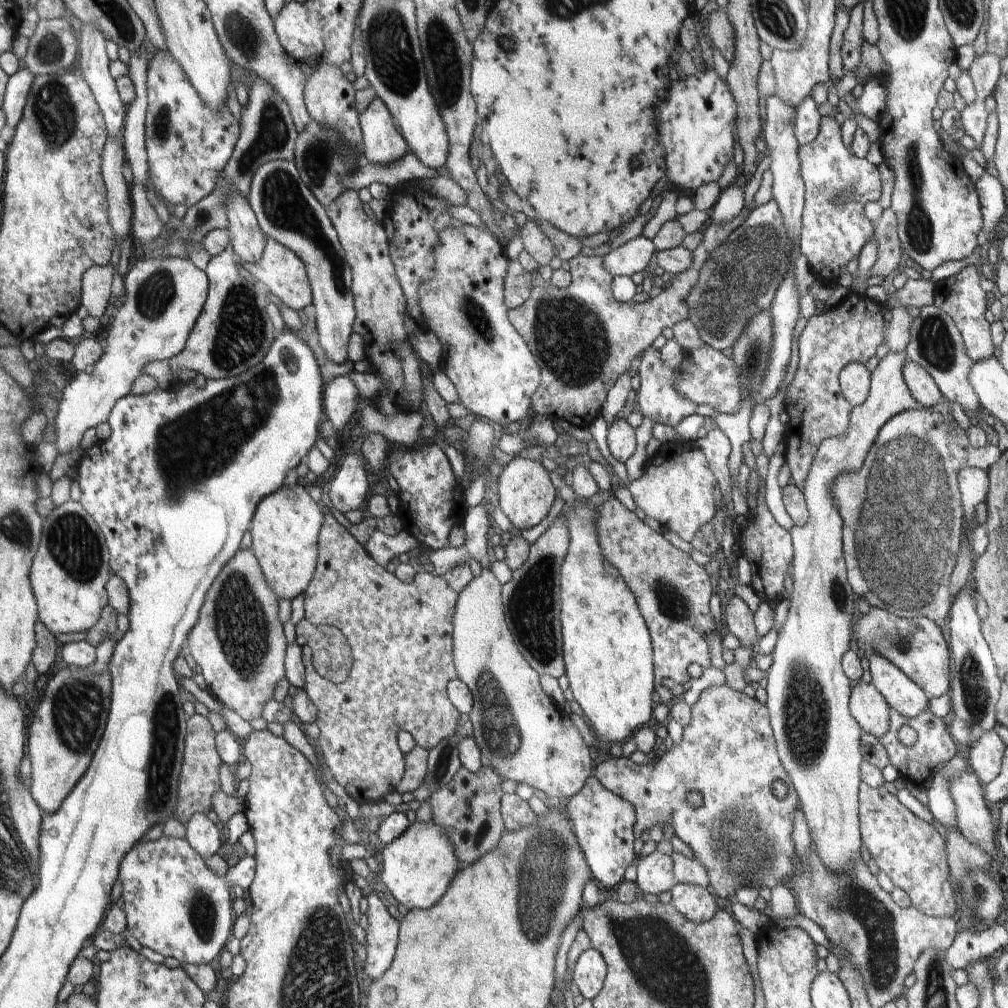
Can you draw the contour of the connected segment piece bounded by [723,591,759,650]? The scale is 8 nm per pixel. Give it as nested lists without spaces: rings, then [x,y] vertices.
[[[731,591],[731,597],[723,612],[723,622],[727,632],[738,638],[742,648],[752,648],[759,642],[758,633],[754,624],[754,613],[742,598]]]

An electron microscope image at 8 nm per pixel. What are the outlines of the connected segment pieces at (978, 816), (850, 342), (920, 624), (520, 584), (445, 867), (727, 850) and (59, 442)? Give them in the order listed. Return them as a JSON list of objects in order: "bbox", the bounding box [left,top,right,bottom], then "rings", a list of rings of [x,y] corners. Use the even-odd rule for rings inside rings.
[{"bbox":[948,770,996,859],"rings":[[[969,770],[958,772],[948,780],[948,792],[956,806],[956,827],[972,846],[978,846],[982,852],[996,859],[994,831],[996,824],[980,786],[979,777]]]},{"bbox":[782,291,886,492],"rings":[[[850,291],[840,303],[810,317],[800,334],[798,368],[783,400],[789,422],[782,439],[786,444],[784,458],[800,492],[804,492],[804,482],[820,444],[832,436],[844,438],[848,432],[851,407],[842,396],[839,372],[849,362],[865,364],[876,355],[886,336],[883,306],[865,294]]]},{"bbox":[852,608,950,698],"rings":[[[871,608],[868,614],[859,614],[852,628],[858,639],[858,646],[864,650],[866,656],[876,652],[888,658],[896,668],[922,688],[929,698],[948,693],[950,653],[942,631],[932,620],[926,617],[905,619],[880,608]]]},{"bbox":[501,514,570,678],"rings":[[[559,514],[552,526],[530,546],[528,560],[512,572],[511,579],[501,586],[506,626],[524,660],[538,672],[560,678],[565,674],[560,606],[560,568],[564,564],[570,534],[568,520]]]},{"bbox":[376,820,463,910],"rings":[[[433,820],[410,824],[406,832],[386,844],[379,852],[383,858],[380,872],[376,876],[408,910],[432,908],[446,894],[456,872],[463,866],[454,856],[448,834]]]},{"bbox":[592,684,799,900],"rings":[[[724,684],[722,686],[710,686],[700,693],[698,700],[694,706],[691,706],[692,720],[688,726],[683,727],[683,736],[680,742],[672,745],[670,750],[666,750],[664,754],[654,758],[649,757],[647,762],[642,765],[633,763],[629,758],[614,757],[596,766],[595,773],[592,775],[598,779],[598,782],[613,792],[616,796],[627,800],[635,808],[635,816],[637,818],[634,824],[634,838],[640,839],[645,832],[650,830],[655,825],[662,825],[663,828],[666,822],[670,822],[674,829],[674,835],[686,843],[694,852],[694,858],[698,862],[704,864],[710,885],[716,891],[716,894],[721,897],[721,900],[728,898],[732,892],[736,892],[738,888],[760,888],[767,887],[770,890],[778,884],[787,884],[789,878],[797,871],[797,854],[795,853],[795,844],[792,840],[792,831],[794,824],[794,812],[799,809],[799,798],[797,797],[794,787],[791,786],[791,780],[786,770],[782,768],[782,762],[778,756],[778,749],[776,748],[776,739],[772,726],[770,726],[770,713],[765,704],[760,703],[756,698],[748,697],[745,693],[732,690],[730,686]],[[688,792],[698,792],[703,798],[703,805],[700,807],[692,807],[686,801]]]},{"bbox":[54,258,209,455],"rings":[[[186,258],[138,260],[136,264],[128,268],[123,276],[123,281],[126,294],[118,303],[118,314],[116,317],[106,320],[105,325],[108,325],[109,328],[104,328],[101,334],[105,350],[104,356],[98,360],[91,375],[85,371],[77,373],[74,380],[68,382],[63,390],[54,422],[54,434],[56,434],[54,445],[58,455],[67,454],[80,448],[84,432],[109,419],[116,401],[130,395],[134,380],[144,372],[144,364],[154,361],[169,361],[173,356],[182,352],[188,335],[192,332],[192,328],[202,312],[209,290],[209,280],[206,274]]]}]

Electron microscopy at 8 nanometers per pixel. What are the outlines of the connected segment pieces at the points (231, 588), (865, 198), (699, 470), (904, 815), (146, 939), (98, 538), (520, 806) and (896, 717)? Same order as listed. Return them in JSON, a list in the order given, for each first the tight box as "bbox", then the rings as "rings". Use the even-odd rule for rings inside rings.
[{"bbox":[188,549,287,722],"rings":[[[252,549],[239,550],[214,579],[204,598],[199,619],[189,634],[188,650],[202,668],[208,691],[246,722],[262,716],[264,704],[272,699],[276,684],[285,676],[287,643],[283,624],[278,620],[278,601],[266,584]]]},{"bbox":[799,116,882,282],"rings":[[[821,116],[816,140],[799,145],[800,176],[805,184],[800,253],[808,259],[811,272],[819,282],[835,282],[840,268],[859,256],[866,240],[875,234],[874,222],[864,214],[868,202],[880,200],[882,184],[876,165],[858,158],[841,139],[841,125],[834,117]],[[842,192],[852,192],[848,202],[836,204]]]},{"bbox":[628,442,719,542],"rings":[[[669,442],[659,453],[649,457],[642,477],[628,484],[636,506],[648,518],[654,518],[667,530],[674,530],[682,540],[692,542],[696,532],[719,513],[719,500],[714,494],[718,482],[708,466],[706,456],[694,442]]]},{"bbox":[858,781,960,918],"rings":[[[864,781],[859,786],[858,816],[862,844],[880,872],[884,872],[896,888],[908,894],[911,906],[930,918],[952,917],[960,902],[950,884],[946,839],[940,832],[915,816],[884,785],[871,787]]]},{"bbox":[118,835,256,965],"rings":[[[162,835],[154,842],[137,842],[122,856],[118,882],[122,886],[127,929],[143,947],[172,956],[181,964],[208,965],[232,939],[234,918],[232,886],[249,889],[256,869],[254,857],[240,859],[224,876],[212,872],[188,844],[186,837]]]},{"bbox":[30,500,110,635],"rings":[[[68,500],[54,508],[42,524],[40,548],[33,558],[30,586],[37,602],[37,618],[53,635],[88,632],[109,605],[106,583],[110,577],[109,550],[100,526],[84,506]]]},{"bbox":[501,793,537,832],"rings":[[[504,793],[501,798],[501,817],[505,830],[514,832],[536,824],[537,815],[530,809],[527,801],[522,800],[516,793]]]},{"bbox":[880,708,958,786],"rings":[[[891,708],[889,730],[880,738],[880,742],[890,757],[890,764],[898,770],[898,774],[900,774],[908,784],[912,783],[919,786],[922,786],[924,782],[928,782],[928,780],[932,780],[932,777],[940,768],[940,765],[948,762],[958,748],[958,745],[950,736],[949,728],[946,728],[946,724],[942,722],[942,719],[934,716],[929,710],[920,712],[920,714],[914,718],[906,718],[906,716],[902,716],[902,714],[896,712],[894,708]],[[903,726],[913,728],[917,734],[916,744],[912,744],[910,748],[906,748],[906,746],[898,740],[898,734],[896,734]]]}]

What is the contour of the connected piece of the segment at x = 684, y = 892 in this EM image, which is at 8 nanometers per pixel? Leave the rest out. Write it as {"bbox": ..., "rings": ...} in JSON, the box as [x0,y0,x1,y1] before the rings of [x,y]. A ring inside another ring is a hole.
{"bbox":[670,884,720,924],"rings":[[[675,884],[670,894],[676,910],[694,924],[708,922],[720,908],[716,898],[702,886]]]}

